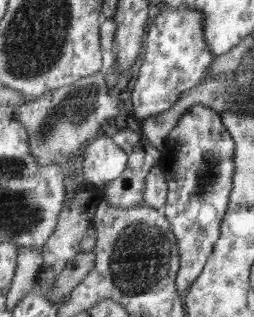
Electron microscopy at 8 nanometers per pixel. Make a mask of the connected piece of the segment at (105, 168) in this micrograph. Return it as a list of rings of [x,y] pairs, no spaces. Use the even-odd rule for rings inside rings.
[[[99,136],[91,140],[91,144],[83,150],[82,160],[83,176],[101,191],[120,178],[127,168],[127,152],[119,148],[109,136]]]

